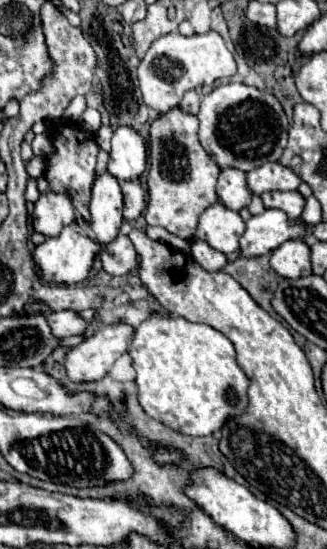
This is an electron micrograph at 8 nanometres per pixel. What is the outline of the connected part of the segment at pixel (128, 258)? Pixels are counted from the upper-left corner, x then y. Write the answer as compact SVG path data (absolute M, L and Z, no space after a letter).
M118 236L114 242L106 244L102 254L100 254L100 260L102 260L102 266L108 274L112 276L122 276L122 274L128 274L132 268L136 268L136 250L132 246L132 240L128 236Z

